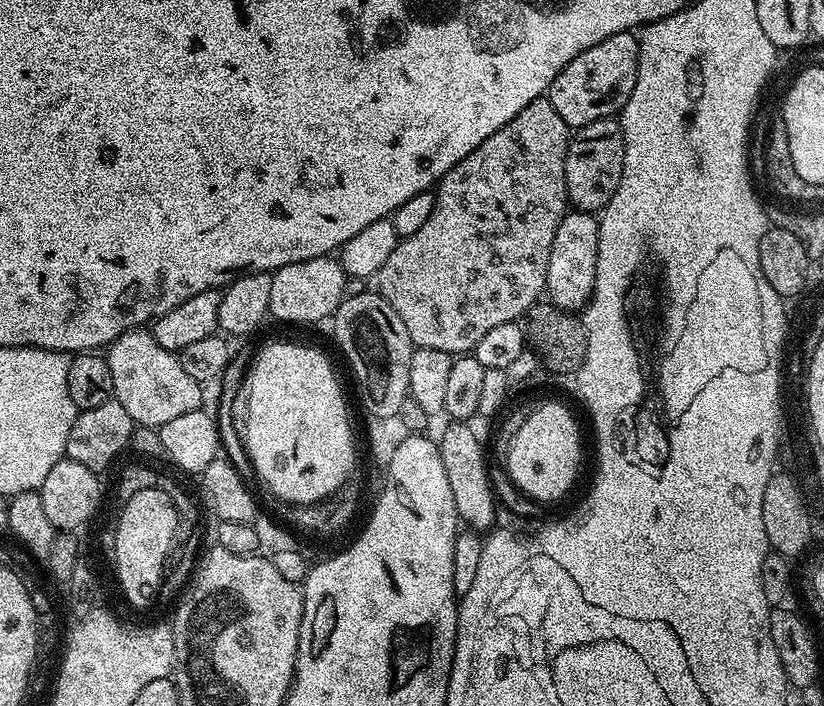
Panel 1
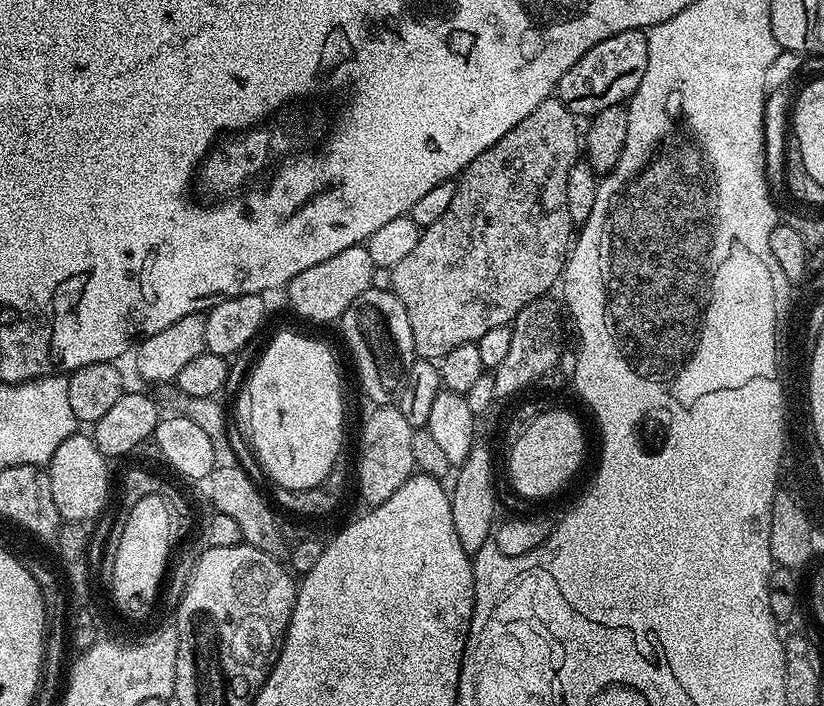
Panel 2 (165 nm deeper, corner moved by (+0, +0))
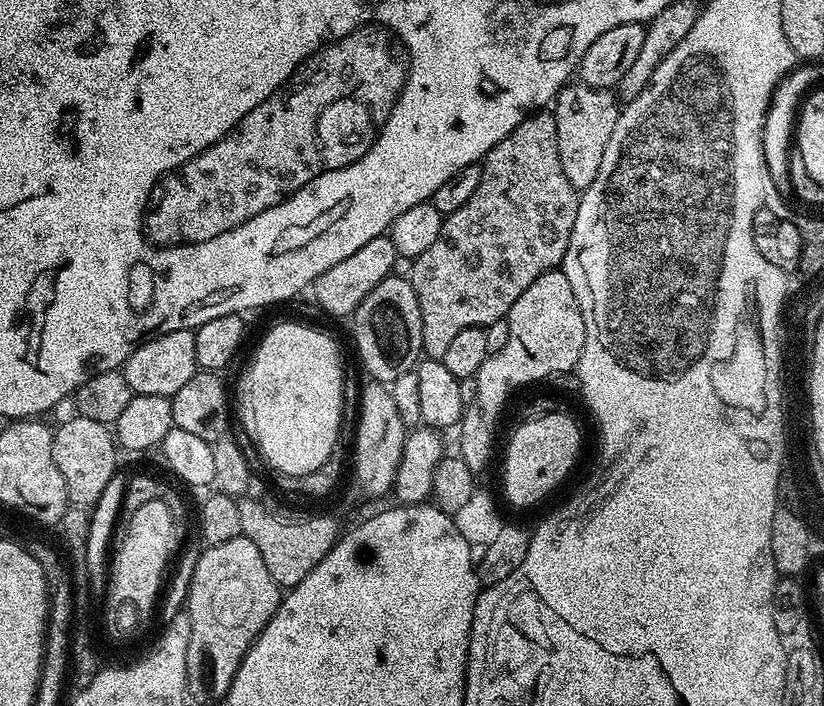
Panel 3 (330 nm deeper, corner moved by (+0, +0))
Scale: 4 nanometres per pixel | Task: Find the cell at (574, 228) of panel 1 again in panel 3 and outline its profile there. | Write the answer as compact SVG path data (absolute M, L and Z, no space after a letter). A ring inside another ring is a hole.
M569 82L556 94L554 115L558 126L558 158L562 162L562 174L578 190L588 188L598 178L602 166L602 154L610 134L622 111L621 101L615 91L607 88L591 88L579 82Z

